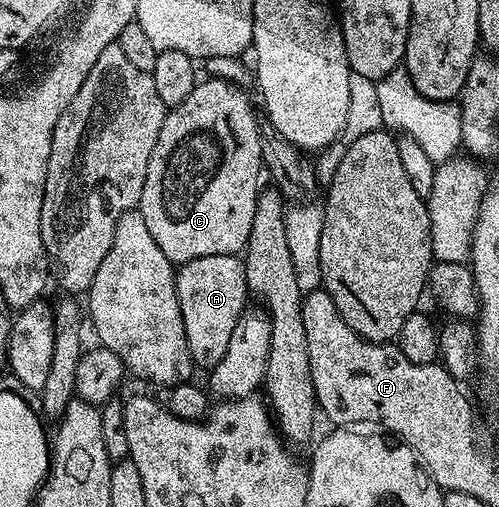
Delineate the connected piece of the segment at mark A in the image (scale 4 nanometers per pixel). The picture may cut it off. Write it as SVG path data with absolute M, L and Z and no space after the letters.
M211 254L207 258L195 258L176 269L179 310L183 314L183 330L187 334L187 346L198 369L211 370L227 354L227 345L235 331L239 314L247 307L251 293L245 277L245 261L240 255Z

